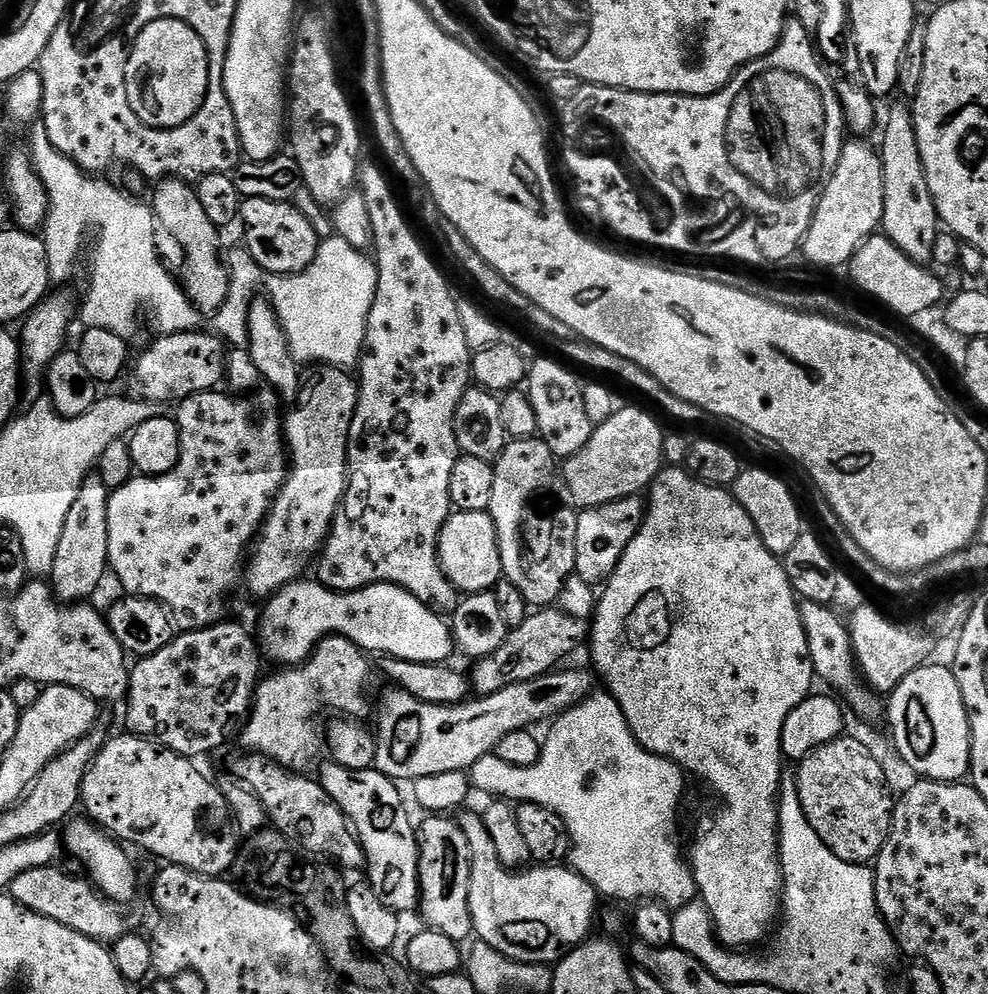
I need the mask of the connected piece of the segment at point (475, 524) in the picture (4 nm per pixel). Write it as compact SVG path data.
M453 511L440 528L440 565L448 581L461 594L491 592L503 577L498 530L489 512Z

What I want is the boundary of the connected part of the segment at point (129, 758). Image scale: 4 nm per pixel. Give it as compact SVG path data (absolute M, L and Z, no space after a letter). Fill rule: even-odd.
M123 734L124 736L116 736L105 743L103 750L94 758L94 762L90 766L90 770L86 774L86 778L82 782L82 790L80 791L80 799L82 808L85 808L87 819L93 824L99 824L105 832L111 834L117 841L123 842L125 845L137 844L140 848L145 848L152 856L161 856L164 864L177 864L191 872L197 872L203 876L214 876L217 878L225 875L224 871L231 869L236 862L236 853L238 851L238 839L235 831L228 832L228 822L230 826L230 809L224 798L221 789L215 784L212 785L198 769L195 768L193 761L187 756L180 756L177 752L170 751L164 747L163 743L157 742L152 738L142 736L133 736L131 734Z

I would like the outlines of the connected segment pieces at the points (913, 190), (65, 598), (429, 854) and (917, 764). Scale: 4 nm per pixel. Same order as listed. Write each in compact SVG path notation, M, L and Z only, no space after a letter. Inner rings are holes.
M899 103L889 110L888 121L884 124L884 137L878 143L884 187L882 232L915 264L928 266L933 263L932 255L936 249L938 217L930 186L926 182L922 154L918 154L918 134L914 130L912 109L907 103Z
M90 474L82 482L78 490L78 498L74 498L74 506L70 506L70 514L66 514L66 526L62 526L62 539L58 541L58 554L54 554L54 566L50 573L52 591L61 602L84 602L100 588L104 575L109 575L108 567L108 497L110 490L106 482L102 482L99 474Z
M432 814L428 820L419 821L418 839L420 842L420 902L418 905L419 915L424 915L424 920L429 929L446 934L457 942L464 942L473 935L472 919L470 918L470 886L472 879L472 855L470 846L464 831L460 829L455 819L444 814Z
M929 662L924 667L906 674L906 678L902 678L899 686L887 697L886 720L887 716L888 724L892 727L892 740L896 743L901 758L917 772L917 777L960 782L969 775L972 767L972 731L964 699L958 690L958 682L947 663Z

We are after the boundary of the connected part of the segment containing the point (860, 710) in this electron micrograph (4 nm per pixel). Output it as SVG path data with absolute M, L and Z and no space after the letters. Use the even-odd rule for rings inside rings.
M808 600L800 604L802 630L806 630L806 646L808 656L812 659L812 671L819 679L821 676L830 687L837 688L837 690L832 690L838 693L839 699L843 701L851 715L853 712L854 715L861 716L864 720L876 720L879 716L881 719L881 697L874 689L868 687L864 677L861 676L847 623L844 618L841 619L836 614L834 608Z

